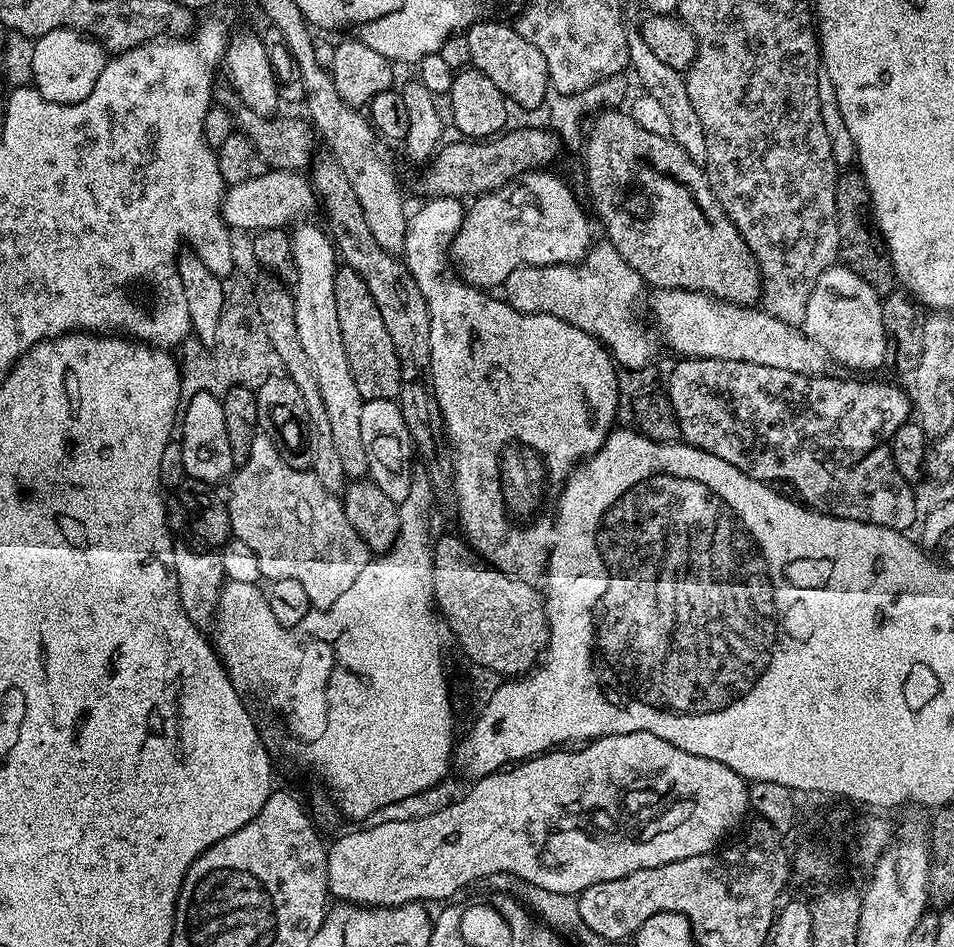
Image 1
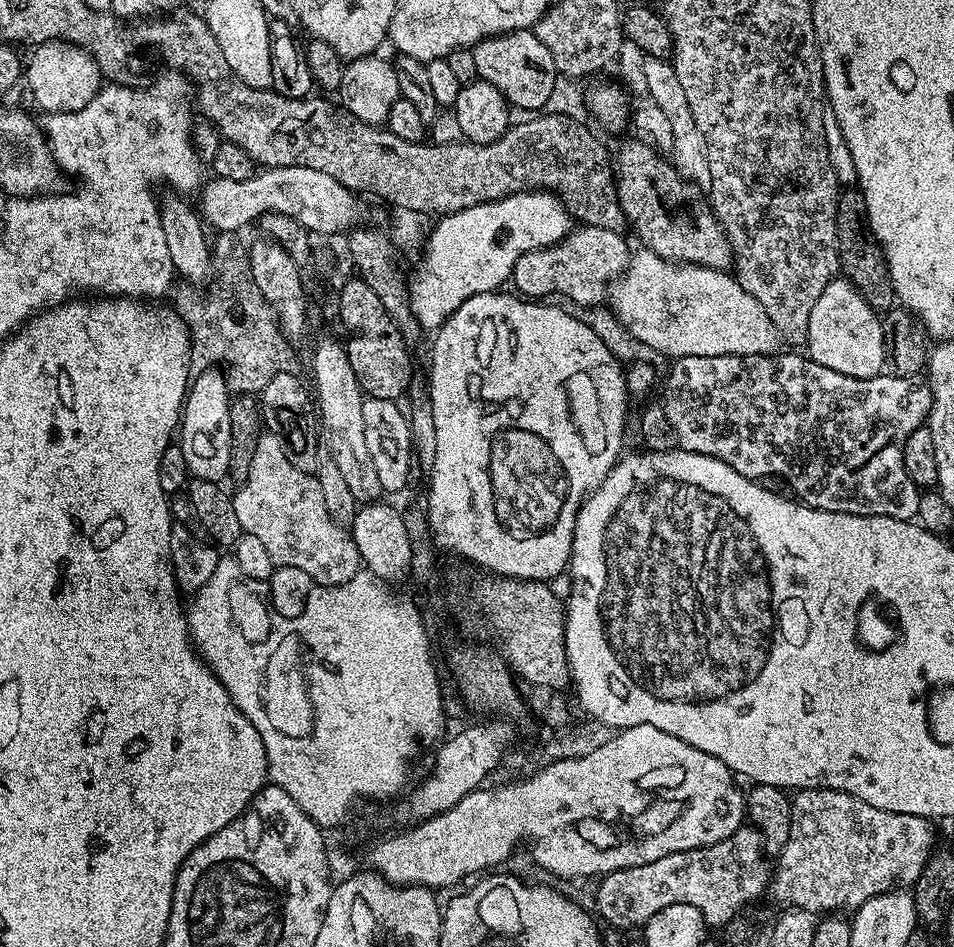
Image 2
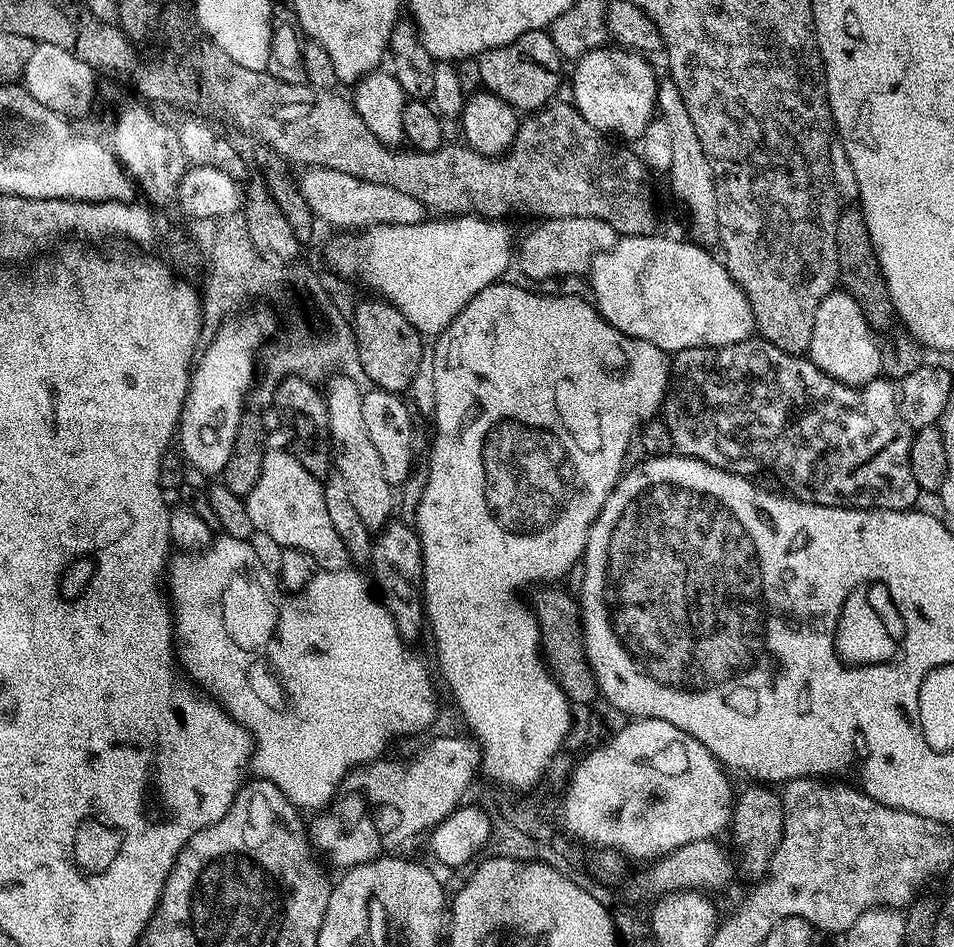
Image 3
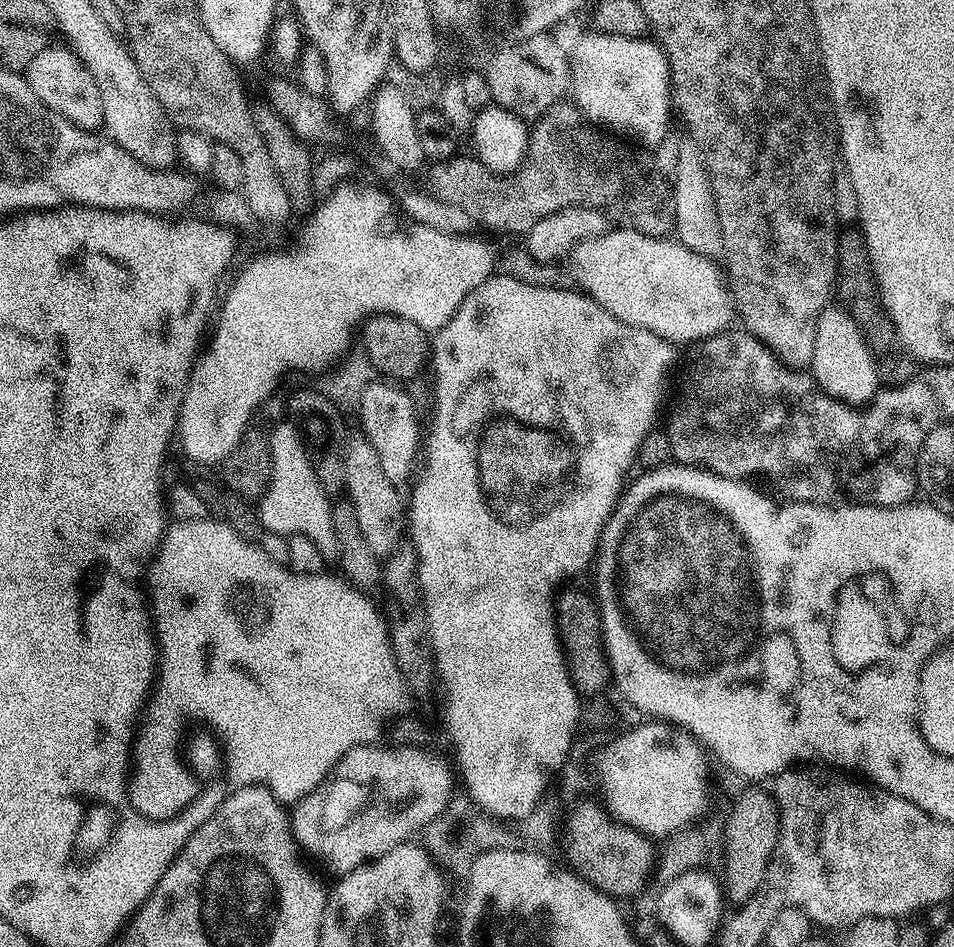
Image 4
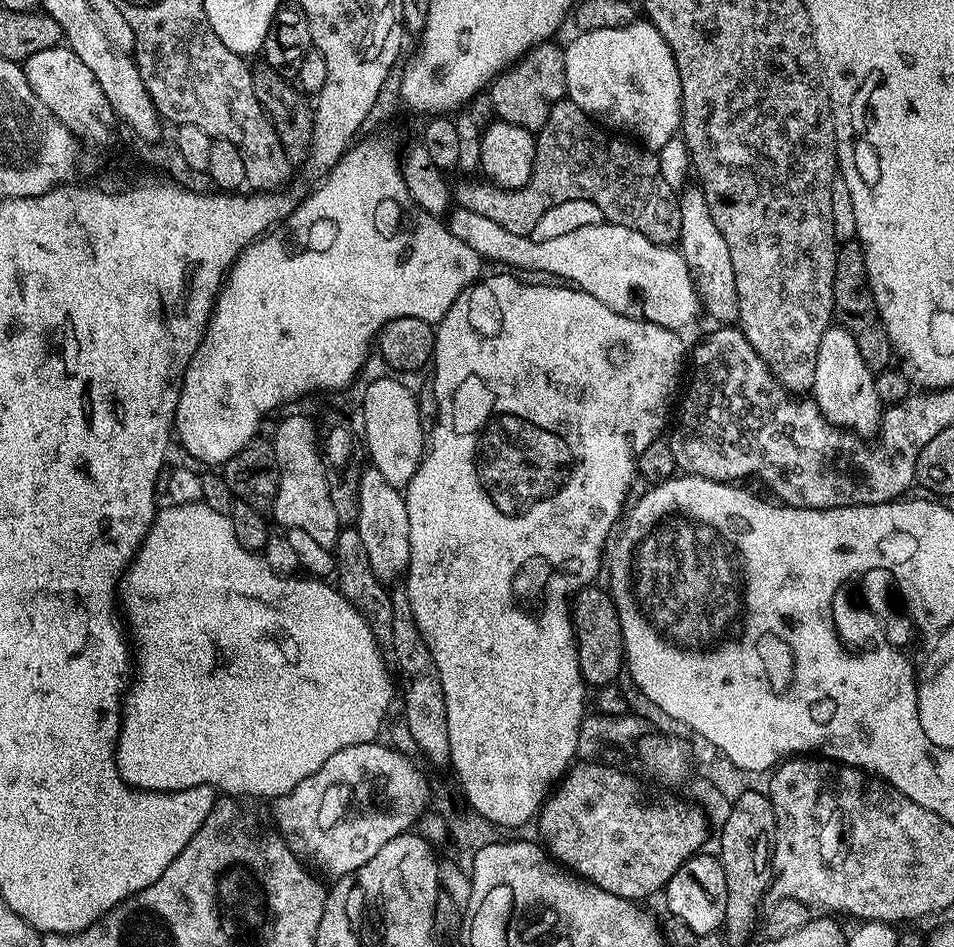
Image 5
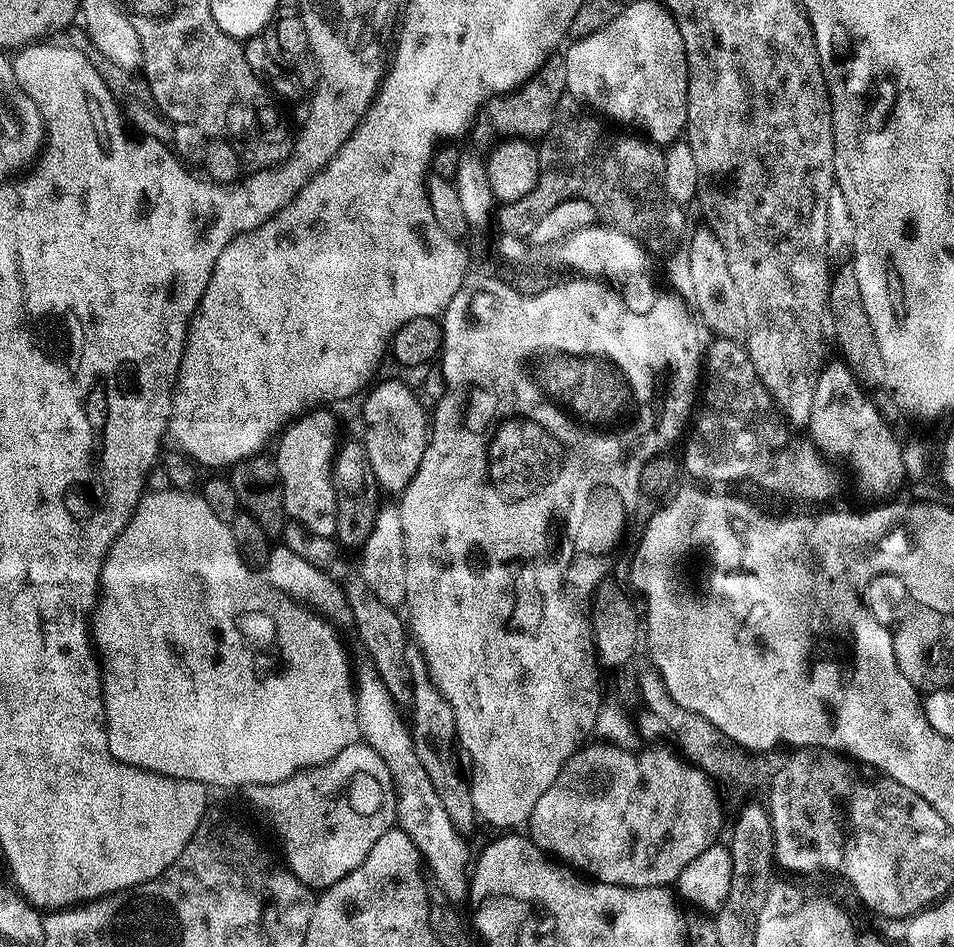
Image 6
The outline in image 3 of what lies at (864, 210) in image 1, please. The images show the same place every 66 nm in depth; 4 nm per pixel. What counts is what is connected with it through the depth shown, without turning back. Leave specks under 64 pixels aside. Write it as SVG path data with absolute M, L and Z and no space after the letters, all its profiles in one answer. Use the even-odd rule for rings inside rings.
M848 206L841 211L836 223L836 245L838 246L839 283L843 291L850 293L854 302L862 310L866 322L877 334L888 332L892 323L897 323L896 307L890 298L890 290L886 286L886 278L880 269L874 246L870 242L870 230L866 230L864 214L859 207Z

